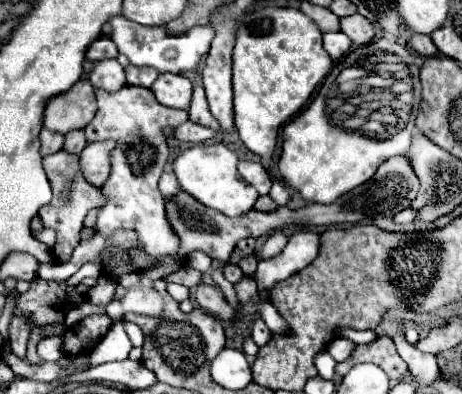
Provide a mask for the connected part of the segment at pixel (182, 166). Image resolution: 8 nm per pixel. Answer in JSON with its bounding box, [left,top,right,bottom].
[173,144,259,216]

